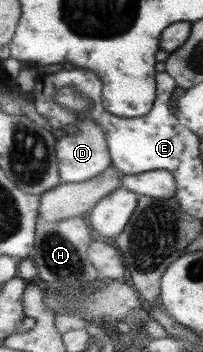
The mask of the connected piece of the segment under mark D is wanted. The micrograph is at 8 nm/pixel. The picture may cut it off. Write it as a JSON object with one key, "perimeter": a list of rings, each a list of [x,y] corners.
{"perimeter":[[[91,118],[79,120],[75,127],[76,133],[58,137],[54,145],[59,184],[87,181],[110,165],[110,155],[102,129]]]}

